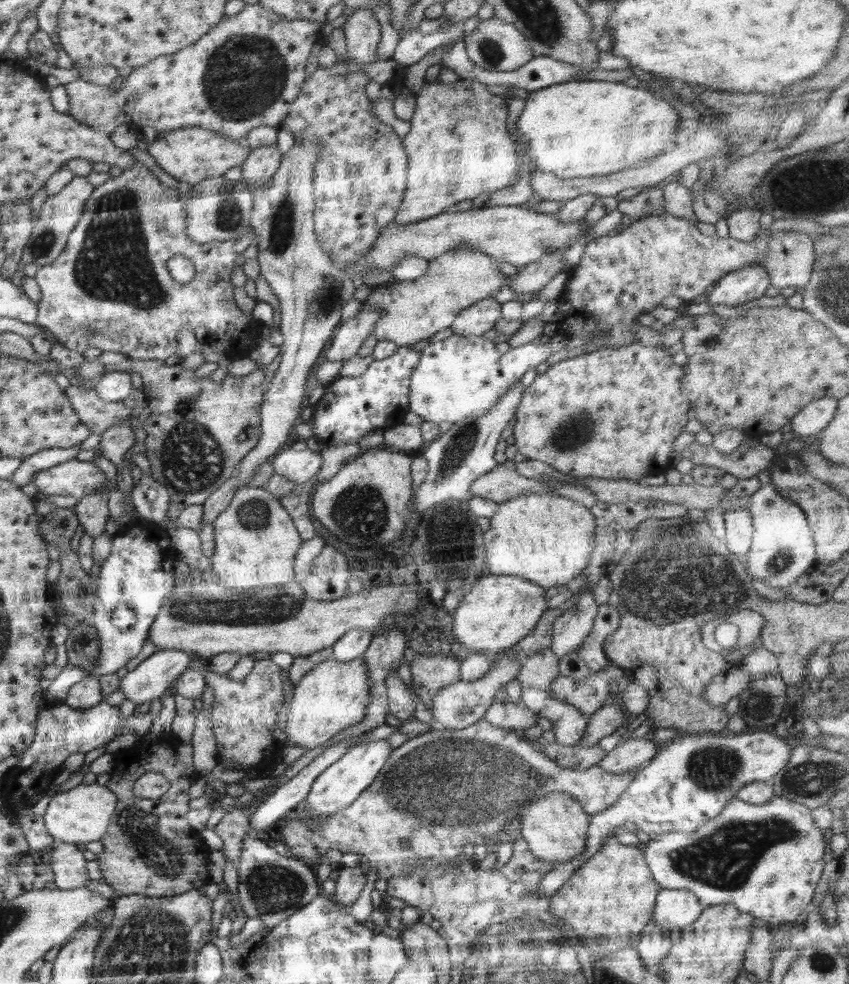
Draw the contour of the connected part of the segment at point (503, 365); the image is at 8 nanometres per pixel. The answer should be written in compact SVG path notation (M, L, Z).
M453 334L442 342L431 342L421 352L418 366L410 377L409 410L418 414L426 421L440 424L441 422L455 423L468 417L483 416L498 400L514 386L514 382L521 380L524 373L530 369L542 366L550 356L566 349L569 340L566 336L555 335L554 338L547 338L545 344L532 341L519 348L514 348L506 354L500 354L492 340L484 340L483 336L458 336Z

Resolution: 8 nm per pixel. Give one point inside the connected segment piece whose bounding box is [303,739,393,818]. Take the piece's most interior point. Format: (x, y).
(338, 786)

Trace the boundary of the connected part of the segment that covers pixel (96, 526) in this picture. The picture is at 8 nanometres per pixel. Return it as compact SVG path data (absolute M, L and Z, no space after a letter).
M96 491L81 498L74 507L79 524L91 537L105 532L105 524L109 518L108 497L108 492Z

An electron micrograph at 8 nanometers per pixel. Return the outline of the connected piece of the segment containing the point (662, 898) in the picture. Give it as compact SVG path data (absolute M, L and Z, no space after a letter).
M662 889L658 891L651 916L660 928L684 928L692 924L703 911L704 906L693 892L686 889Z

